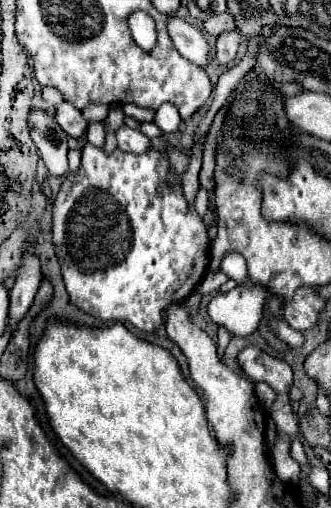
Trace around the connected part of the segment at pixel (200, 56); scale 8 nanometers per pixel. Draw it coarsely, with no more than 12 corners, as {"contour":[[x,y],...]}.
{"contour":[[170,17],[170,33],[184,59],[206,69],[208,43],[202,31]]}

